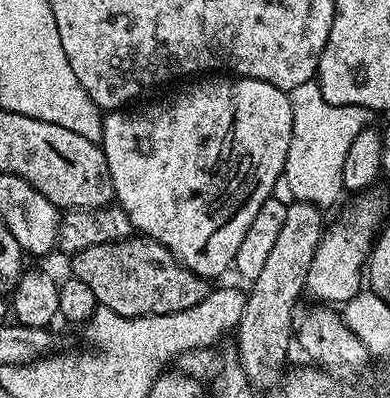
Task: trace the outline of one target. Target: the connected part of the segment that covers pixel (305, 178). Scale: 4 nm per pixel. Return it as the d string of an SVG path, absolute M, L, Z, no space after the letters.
M318 81L297 84L289 91L293 120L289 124L289 156L285 156L283 176L289 180L296 202L328 208L341 193L342 164L353 138L369 126L369 111L364 106L334 106L321 96Z

